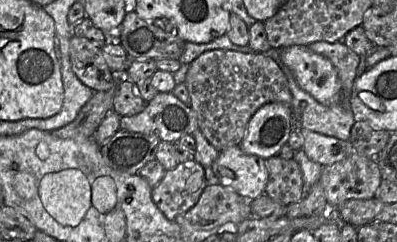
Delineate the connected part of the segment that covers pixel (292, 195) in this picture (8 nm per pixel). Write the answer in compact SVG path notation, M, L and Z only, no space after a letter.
M272 156L265 159L268 181L264 194L277 203L298 203L304 196L304 182L295 159Z

